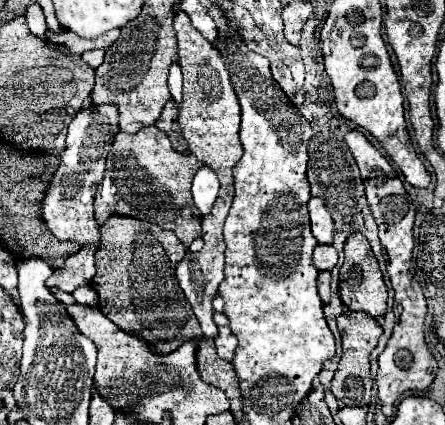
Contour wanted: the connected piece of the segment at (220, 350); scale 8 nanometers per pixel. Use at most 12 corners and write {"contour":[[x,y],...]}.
{"contour":[[227,326],[219,328],[215,348],[221,358],[233,360],[237,338]]}

